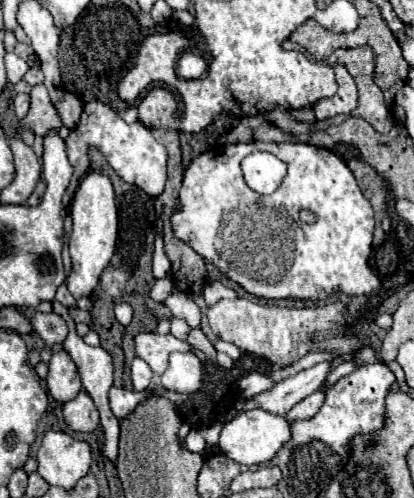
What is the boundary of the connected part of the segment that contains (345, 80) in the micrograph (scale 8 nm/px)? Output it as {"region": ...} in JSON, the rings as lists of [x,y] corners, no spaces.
{"region":[[[336,66],[334,68],[334,76],[336,76],[336,96],[324,98],[314,106],[316,118],[324,120],[328,116],[336,116],[336,114],[350,114],[356,108],[356,84],[352,80],[352,76],[348,74],[348,70],[344,66]]]}

